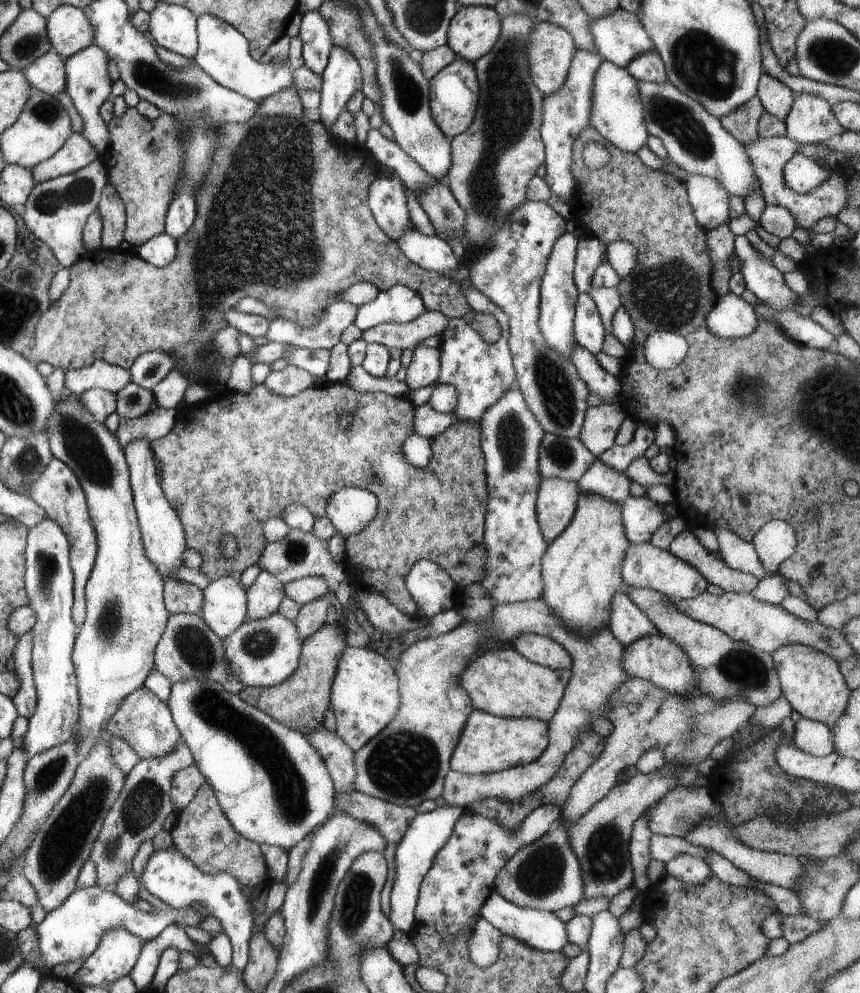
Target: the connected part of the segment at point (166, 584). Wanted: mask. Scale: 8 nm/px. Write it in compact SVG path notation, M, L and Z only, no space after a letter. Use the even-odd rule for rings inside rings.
M167 578L163 582L164 605L169 614L199 614L203 606L203 591L197 586Z

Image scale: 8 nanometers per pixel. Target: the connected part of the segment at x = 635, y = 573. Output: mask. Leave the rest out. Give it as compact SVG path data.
M650 542L630 544L627 547L623 554L623 562L621 562L621 576L623 585L633 586L633 588L649 588L667 597L681 600L699 596L705 591L708 583L696 568L668 551L653 546Z

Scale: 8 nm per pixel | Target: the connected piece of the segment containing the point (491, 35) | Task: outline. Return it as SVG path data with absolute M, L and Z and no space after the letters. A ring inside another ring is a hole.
M462 6L449 20L445 44L456 57L472 63L491 50L499 29L499 17L492 8Z

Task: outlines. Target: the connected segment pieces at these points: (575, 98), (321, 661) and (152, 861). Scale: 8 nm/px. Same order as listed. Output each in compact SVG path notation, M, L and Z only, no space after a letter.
M575 48L575 54L571 58L565 82L561 84L561 88L557 92L543 98L540 137L544 144L543 165L546 172L544 181L547 183L550 192L565 203L572 197L576 183L570 170L572 144L577 134L589 126L593 76L595 76L595 71L601 61L602 58L598 54Z
M323 623L317 628L317 632L313 632L309 638L302 640L297 668L281 684L269 688L244 686L236 695L244 700L245 704L267 714L275 722L306 737L313 728L322 724L324 714L330 707L331 682L333 682L333 676L337 670L337 660L341 656L341 650L346 646L345 637L345 632L337 623Z
M169 846L165 850L155 850L147 858L147 862L141 868L139 874L139 886L149 894L156 896L169 907L179 910L189 904L199 904L209 915L217 918L223 932L229 938L232 946L231 966L237 970L243 970L247 964L248 940L253 928L253 918L256 914L251 912L251 905L245 896L241 894L239 882L229 872L215 872L215 874L203 874L199 868L193 866L191 860L187 860L175 846Z

